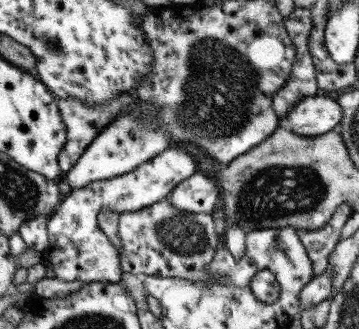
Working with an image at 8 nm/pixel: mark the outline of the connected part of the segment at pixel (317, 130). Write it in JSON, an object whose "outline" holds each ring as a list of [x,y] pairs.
{"outline":[[[320,94],[299,101],[287,117],[275,121],[298,135],[314,137],[336,130],[342,118],[343,109],[338,100]]]}

